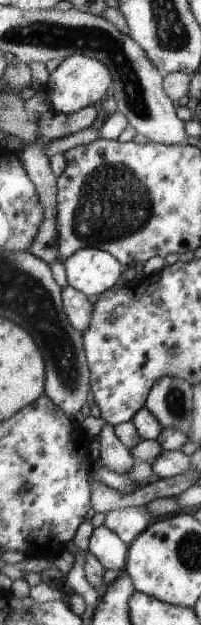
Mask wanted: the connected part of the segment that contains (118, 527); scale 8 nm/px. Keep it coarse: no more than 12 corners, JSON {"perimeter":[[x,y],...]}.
{"perimeter":[[144,505],[114,508],[104,525],[130,545],[151,524]]}

